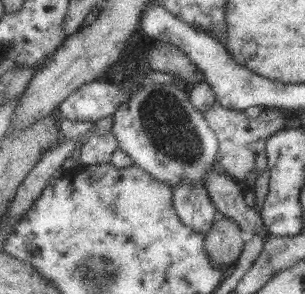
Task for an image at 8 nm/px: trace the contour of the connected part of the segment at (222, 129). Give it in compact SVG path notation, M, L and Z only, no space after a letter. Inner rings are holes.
M217 101L202 112L205 123L217 137L217 152L215 164L220 171L232 177L235 181L245 180L250 170L258 174L266 168L266 152L263 143L275 131L284 129L285 120L276 114L269 116L266 110L261 110L253 120L245 116L243 111L234 111L223 108Z

